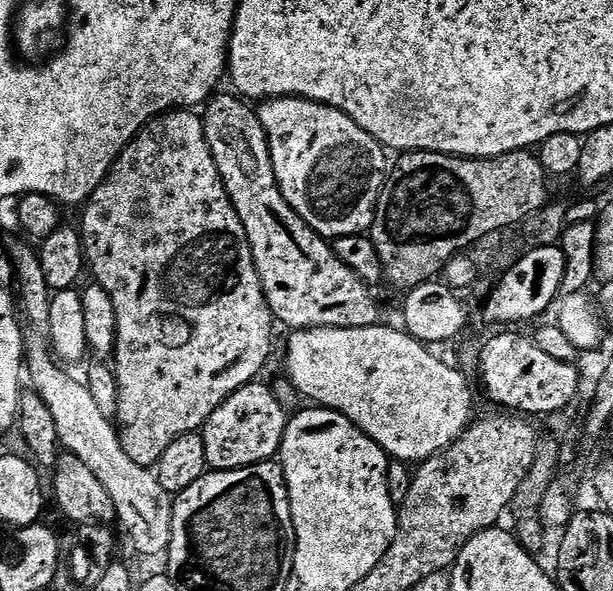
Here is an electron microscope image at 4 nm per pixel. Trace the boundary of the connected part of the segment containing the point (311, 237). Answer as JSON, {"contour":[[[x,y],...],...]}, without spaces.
{"contour":[[[216,95],[206,105],[202,113],[203,129],[231,205],[245,226],[272,317],[278,323],[280,320],[287,330],[376,327],[380,320],[379,304],[371,293],[374,291],[289,206],[275,177],[258,111],[246,99],[230,95]]]}

